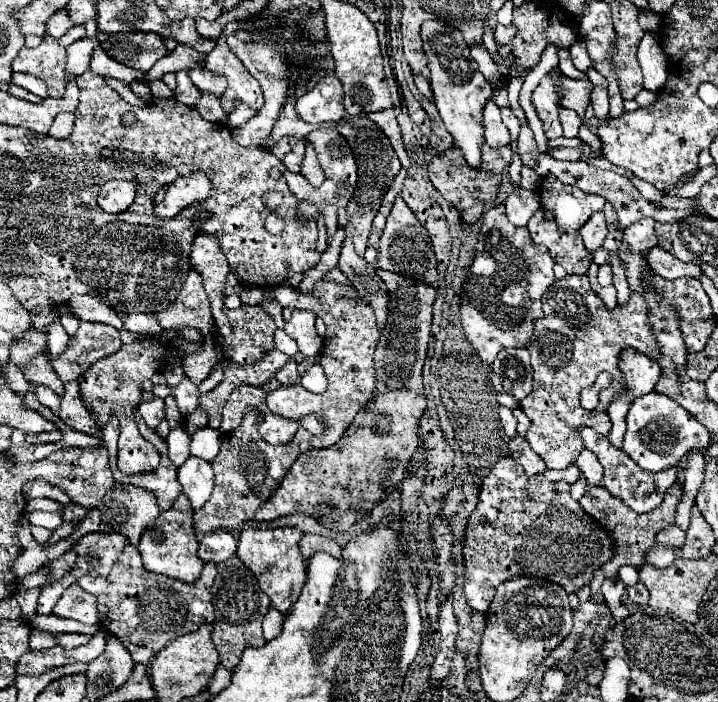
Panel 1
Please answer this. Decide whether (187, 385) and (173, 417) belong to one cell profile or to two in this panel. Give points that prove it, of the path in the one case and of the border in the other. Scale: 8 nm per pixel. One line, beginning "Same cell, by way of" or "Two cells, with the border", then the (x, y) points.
Two cells, with the border (166, 394), (174, 396), (176, 398), (178, 409), (184, 417)

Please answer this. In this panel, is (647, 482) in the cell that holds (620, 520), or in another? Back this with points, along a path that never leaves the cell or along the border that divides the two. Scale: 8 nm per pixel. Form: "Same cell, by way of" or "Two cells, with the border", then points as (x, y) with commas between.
Two cells, with the border (610, 495), (623, 501), (626, 509), (635, 511), (635, 514), (643, 515), (657, 509), (662, 504), (666, 491), (674, 486), (676, 479), (680, 478)

